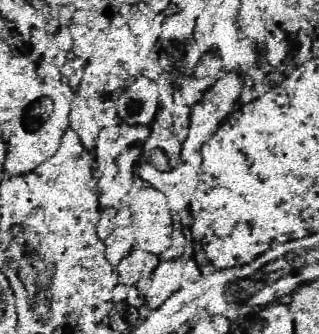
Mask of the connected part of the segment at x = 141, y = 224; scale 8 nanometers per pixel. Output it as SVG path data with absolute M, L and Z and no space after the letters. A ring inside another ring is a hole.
M142 188L124 200L124 208L132 214L132 234L136 244L148 254L162 254L170 248L172 220L164 194L156 188Z

